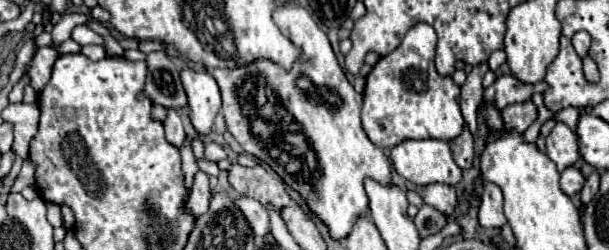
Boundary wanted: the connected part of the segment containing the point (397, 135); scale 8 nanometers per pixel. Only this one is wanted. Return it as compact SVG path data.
M416 24L408 30L402 44L382 56L366 78L362 126L366 136L378 148L394 148L410 138L454 140L464 130L460 114L460 88L448 76L440 76L434 68L436 32L428 24Z

